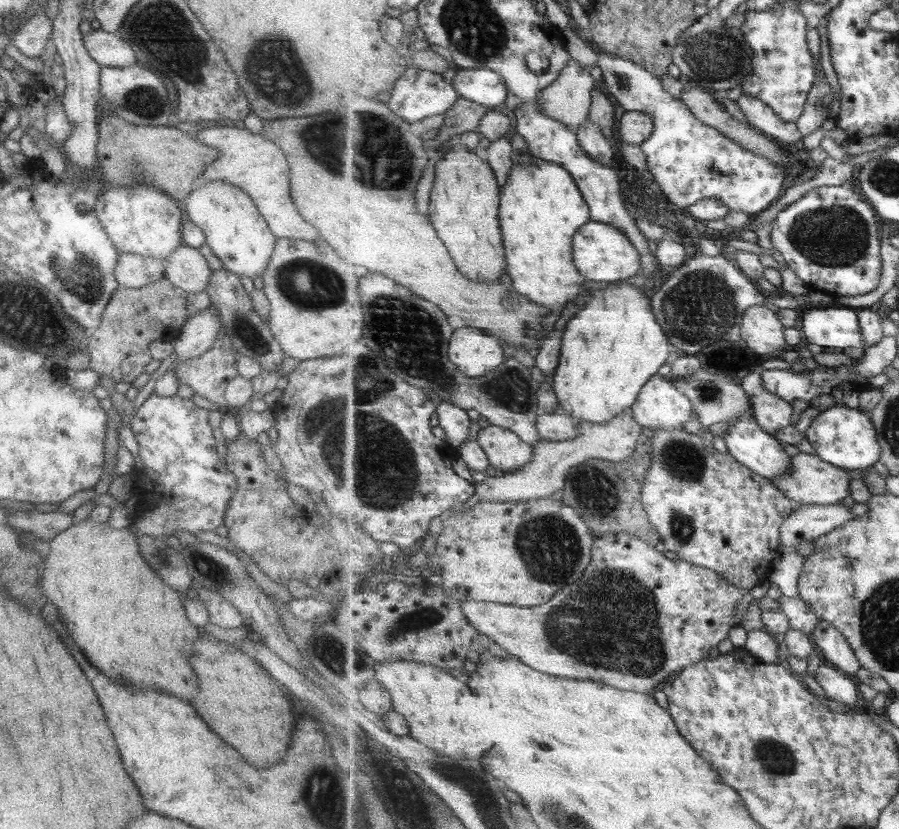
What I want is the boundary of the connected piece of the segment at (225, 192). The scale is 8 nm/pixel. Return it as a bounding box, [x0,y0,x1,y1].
[184,181,277,280]

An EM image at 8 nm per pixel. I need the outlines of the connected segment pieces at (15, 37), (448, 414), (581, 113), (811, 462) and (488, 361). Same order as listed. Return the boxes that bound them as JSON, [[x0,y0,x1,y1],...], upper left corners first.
[[10,12,53,59],[437,401,472,450],[541,59,598,132],[772,452,852,506],[450,326,507,378]]

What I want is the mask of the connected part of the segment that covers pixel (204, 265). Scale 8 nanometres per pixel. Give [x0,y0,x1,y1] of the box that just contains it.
[165,243,212,294]

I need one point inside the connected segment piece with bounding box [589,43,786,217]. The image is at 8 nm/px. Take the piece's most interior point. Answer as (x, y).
(690, 160)

